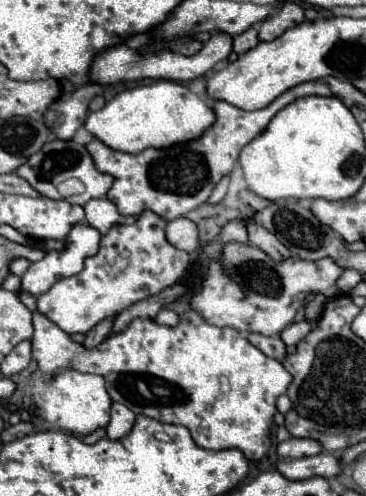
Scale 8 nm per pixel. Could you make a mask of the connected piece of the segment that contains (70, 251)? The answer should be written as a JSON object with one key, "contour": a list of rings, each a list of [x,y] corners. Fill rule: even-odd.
{"contour":[[[87,223],[73,225],[73,227],[71,227],[71,233],[65,237],[65,247],[63,247],[61,251],[47,251],[41,261],[31,263],[31,267],[29,267],[29,269],[25,271],[25,275],[21,277],[21,287],[23,287],[23,291],[27,291],[27,293],[39,297],[39,295],[43,295],[53,283],[57,283],[59,279],[81,273],[81,269],[83,269],[83,259],[97,253],[99,239],[101,239],[101,233],[99,233],[95,227],[91,227],[91,225],[87,225]]]}

